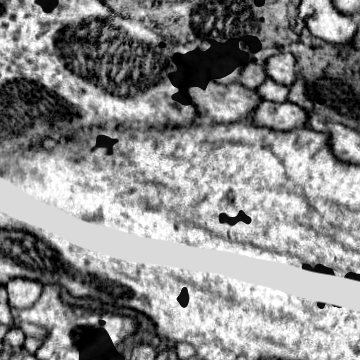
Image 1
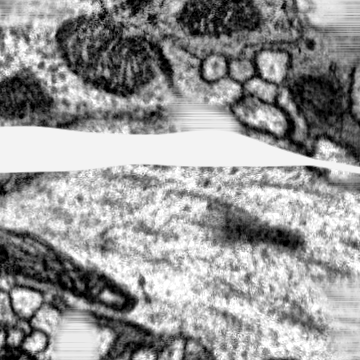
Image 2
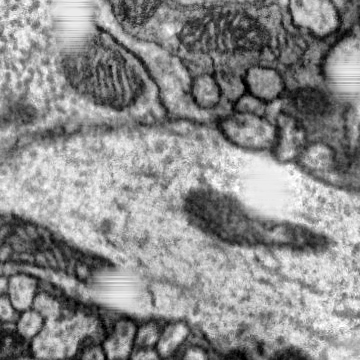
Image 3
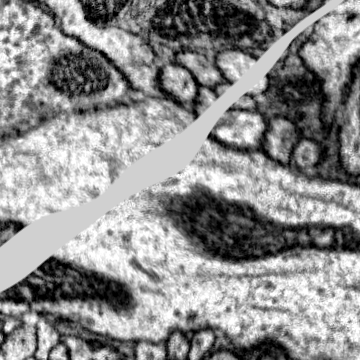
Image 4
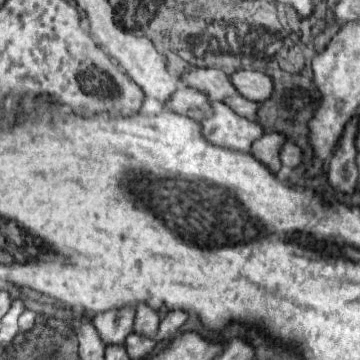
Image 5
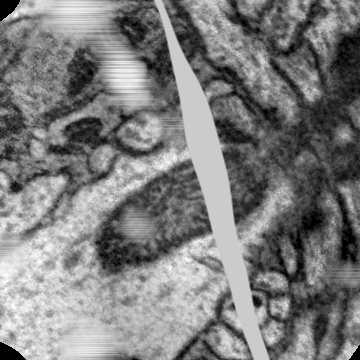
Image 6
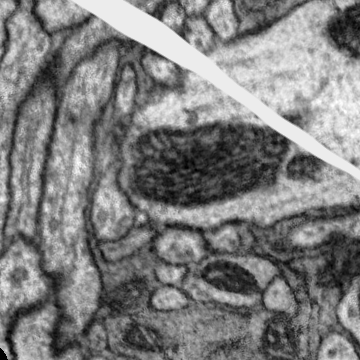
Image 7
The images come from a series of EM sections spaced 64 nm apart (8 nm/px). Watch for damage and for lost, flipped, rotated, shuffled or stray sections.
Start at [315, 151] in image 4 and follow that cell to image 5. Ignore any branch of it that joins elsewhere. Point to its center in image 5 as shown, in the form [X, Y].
[290, 155]

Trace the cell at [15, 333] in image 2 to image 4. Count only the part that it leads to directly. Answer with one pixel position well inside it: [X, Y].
[17, 347]

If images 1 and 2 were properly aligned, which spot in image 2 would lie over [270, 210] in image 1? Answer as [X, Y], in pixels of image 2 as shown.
[268, 221]

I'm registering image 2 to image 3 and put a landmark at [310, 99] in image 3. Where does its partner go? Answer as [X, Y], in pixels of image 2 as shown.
[310, 89]

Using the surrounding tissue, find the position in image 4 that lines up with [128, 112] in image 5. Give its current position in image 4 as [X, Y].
[106, 99]

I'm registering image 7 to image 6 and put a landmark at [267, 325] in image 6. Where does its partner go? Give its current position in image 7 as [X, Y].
[189, 3]

